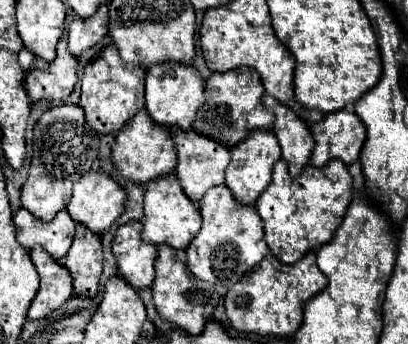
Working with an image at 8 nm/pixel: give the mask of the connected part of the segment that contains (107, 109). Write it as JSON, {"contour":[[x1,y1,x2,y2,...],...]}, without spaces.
{"contour":[[109,44,83,70,83,88,79,104,85,110,87,124,101,134,109,134,129,122,129,118,133,118,137,110,145,106,145,76,147,68,141,68,141,64,125,64,121,56,117,56,117,48]]}

